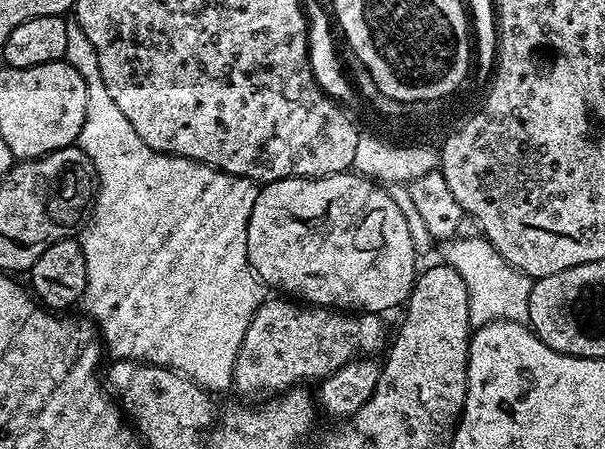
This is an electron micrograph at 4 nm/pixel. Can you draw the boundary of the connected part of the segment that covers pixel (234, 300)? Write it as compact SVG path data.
M77 20L67 21L66 27L68 28L68 48L64 61L72 68L76 68L76 72L80 72L80 76L84 76L84 84L88 88L88 112L84 112L84 128L80 128L80 136L76 144L94 161L97 186L94 208L90 211L88 219L88 231L90 230L90 246L88 242L86 259L88 280L80 303L81 309L87 310L83 311L98 327L105 353L111 359L128 362L143 361L149 366L163 366L190 378L207 392L226 389L229 391L234 385L236 356L240 352L240 344L244 344L244 332L248 332L248 324L252 324L252 316L268 298L267 287L250 266L248 244L246 243L248 220L252 216L252 204L256 204L256 196L260 189L259 183L244 176L225 174L223 170L206 166L196 160L188 160L175 154L161 154L148 148L148 144L144 144L140 135L136 133L136 129L132 128L132 124L128 124L128 117L120 112L119 105L108 94L100 72L96 48L92 48L92 40L88 40L87 36L84 36L84 28L80 28Z

